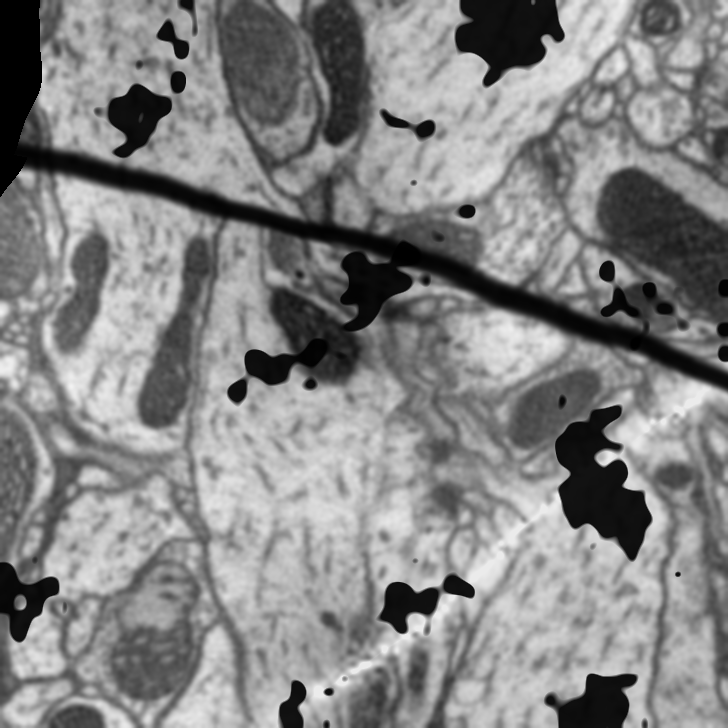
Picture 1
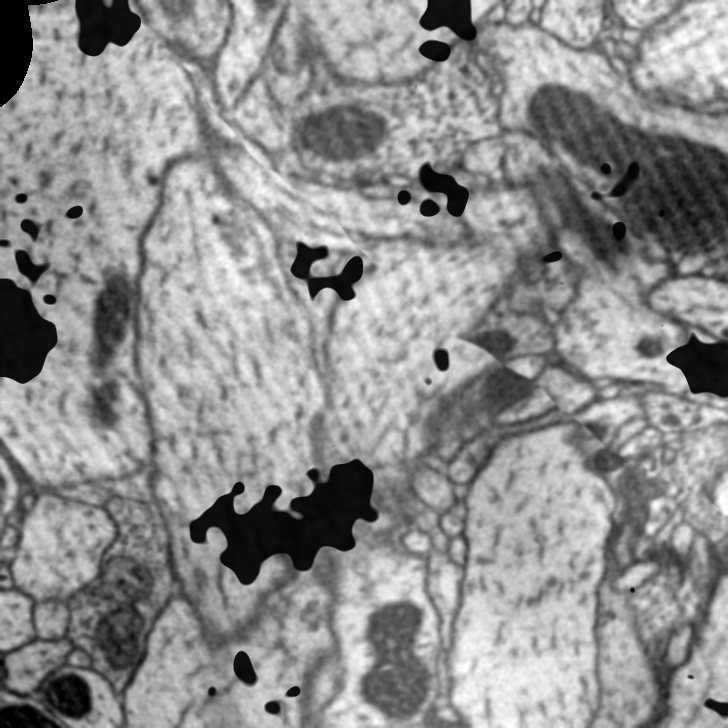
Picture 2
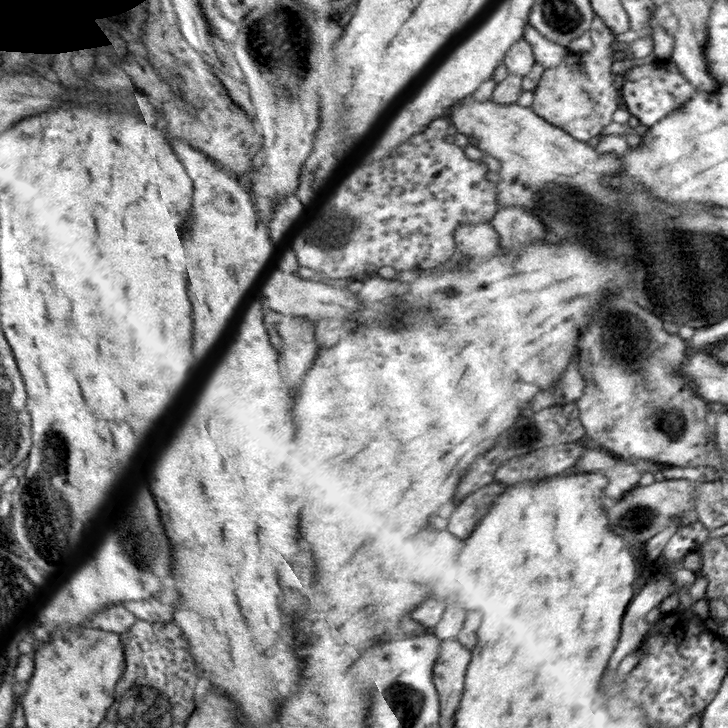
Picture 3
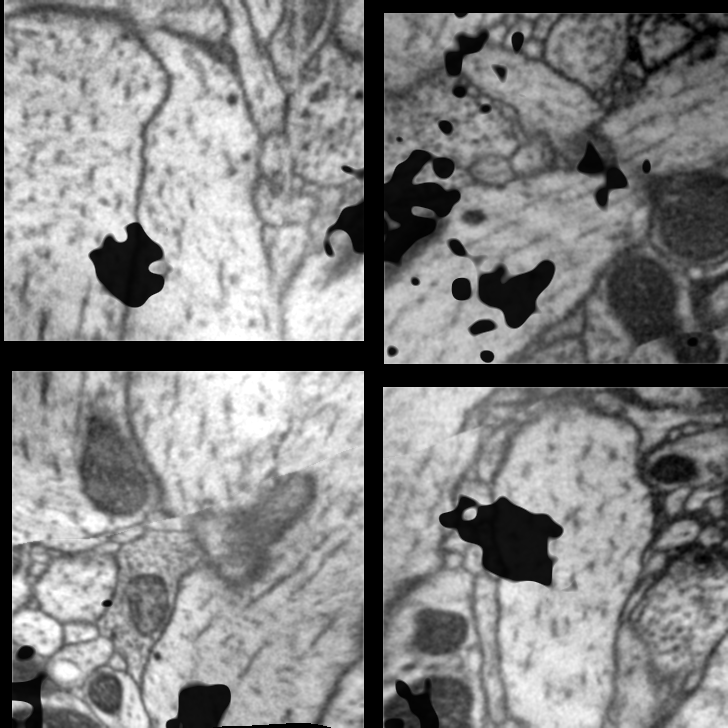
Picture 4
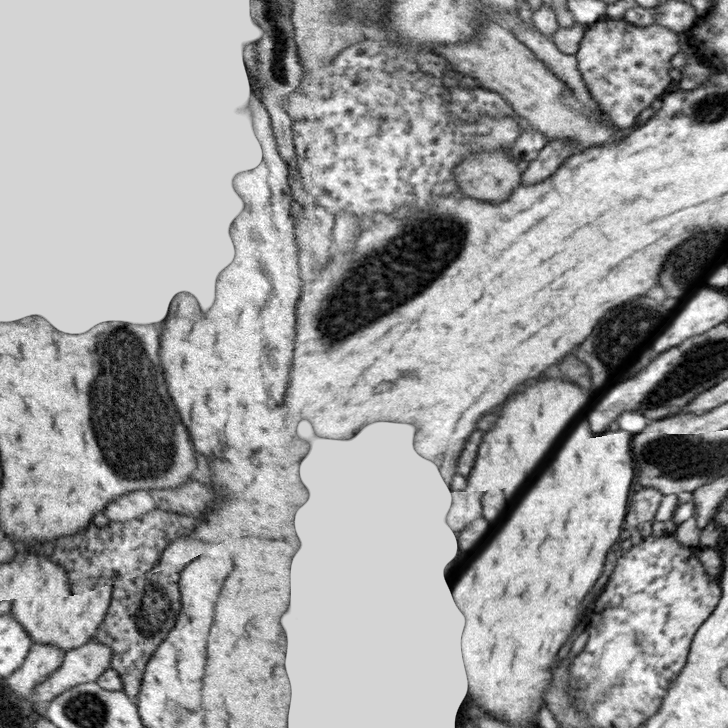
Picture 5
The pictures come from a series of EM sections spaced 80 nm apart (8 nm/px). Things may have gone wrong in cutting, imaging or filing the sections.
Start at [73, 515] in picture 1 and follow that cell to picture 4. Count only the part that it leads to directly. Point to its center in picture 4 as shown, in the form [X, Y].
[75, 591]

